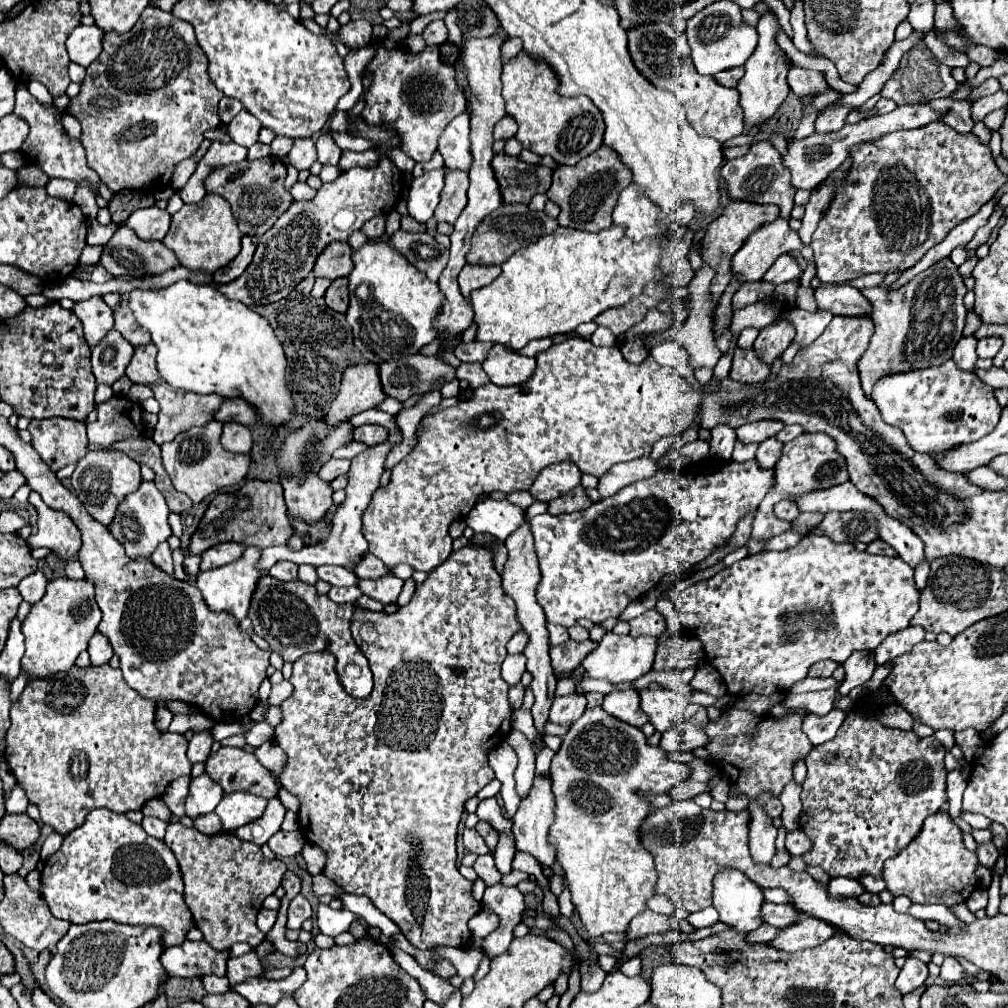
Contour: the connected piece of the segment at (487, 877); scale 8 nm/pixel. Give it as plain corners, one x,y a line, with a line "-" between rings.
491,855
477,857
477,861
473,863
473,869
479,875
479,879
485,881
485,885
495,885
495,883
501,881
501,875
499,875
499,871
495,871
495,865
493,865

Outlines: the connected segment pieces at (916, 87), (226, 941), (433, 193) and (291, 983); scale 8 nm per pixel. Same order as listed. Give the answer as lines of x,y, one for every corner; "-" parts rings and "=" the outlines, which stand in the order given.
923,37
919,39
917,45
913,45
903,57
901,57
901,63
897,67
897,71
901,71
901,79
895,79
891,77
883,91
881,91
881,97
889,97
893,99
897,105
913,105
913,103
929,103
933,99
939,99
939,97
951,97
951,93
957,89
957,81
951,77
951,67
943,65
925,45
=
169,823
163,837
173,851
183,877
183,899
195,919
195,927
203,933
207,943
215,949
229,949
237,941
257,947
265,941
255,925
261,903
267,895
275,893
287,871
281,859
265,859
259,845
243,843
235,835
223,831
213,837
189,829
181,823
=
445,167
429,171
429,173
413,179
413,183
409,187
407,213
411,219
415,219
421,225
425,225
425,221
433,217
433,211
439,203
439,193
443,189
443,171
445,171
=
297,967
287,979
269,981
269,979
261,979
261,977
251,977
251,979
245,979
243,983
231,987
231,991
245,997
249,1003
275,1005
283,995
293,997
293,991
299,989
299,985
303,985
303,979
305,979
305,969

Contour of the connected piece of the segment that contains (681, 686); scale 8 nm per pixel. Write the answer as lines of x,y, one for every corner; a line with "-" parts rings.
667,670
667,671
649,671
647,675
643,675
639,681
635,681
633,685
637,687
637,691
641,691
641,689
645,689
645,687
649,687
649,683
656,682
660,686
665,687
667,689
671,689
685,697
689,698
693,689
690,684
685,684
681,681
680,676
677,674
675,670

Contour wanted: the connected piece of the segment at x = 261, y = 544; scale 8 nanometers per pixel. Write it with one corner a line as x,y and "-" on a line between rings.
247,481
239,489
239,509
237,509
237,497
231,493
219,493
209,509
205,511
193,539
189,545
191,555
201,555
205,549
235,541
243,545
255,545
259,549
275,547
275,545
287,545
287,539
291,535
291,521
287,519
287,509
283,501
283,487
277,481

